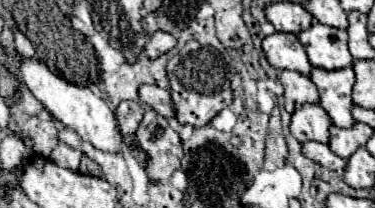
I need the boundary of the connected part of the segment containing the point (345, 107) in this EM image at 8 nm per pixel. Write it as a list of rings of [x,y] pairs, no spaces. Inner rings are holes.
[[[313,68],[309,74],[311,82],[317,86],[319,92],[319,104],[329,114],[331,122],[339,128],[349,128],[355,124],[351,116],[351,88],[355,84],[355,72],[353,68],[341,68],[341,70],[323,70]]]

